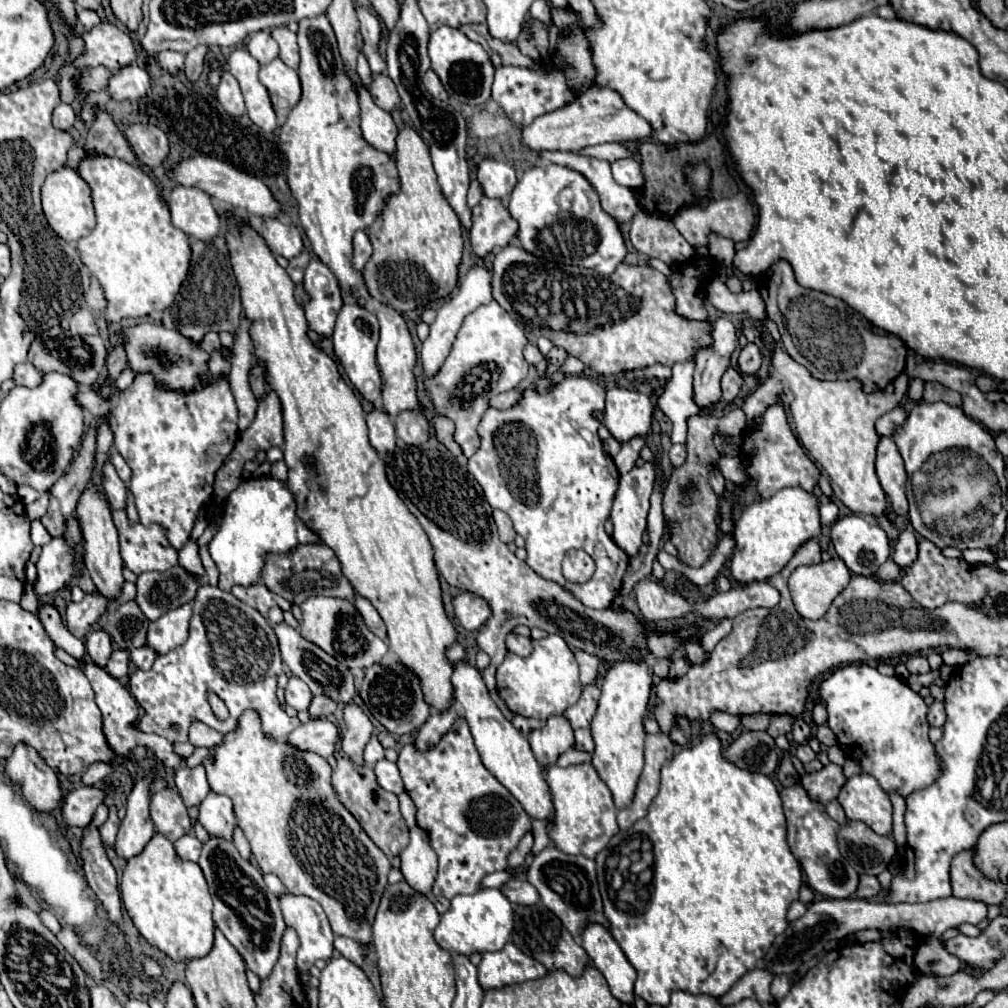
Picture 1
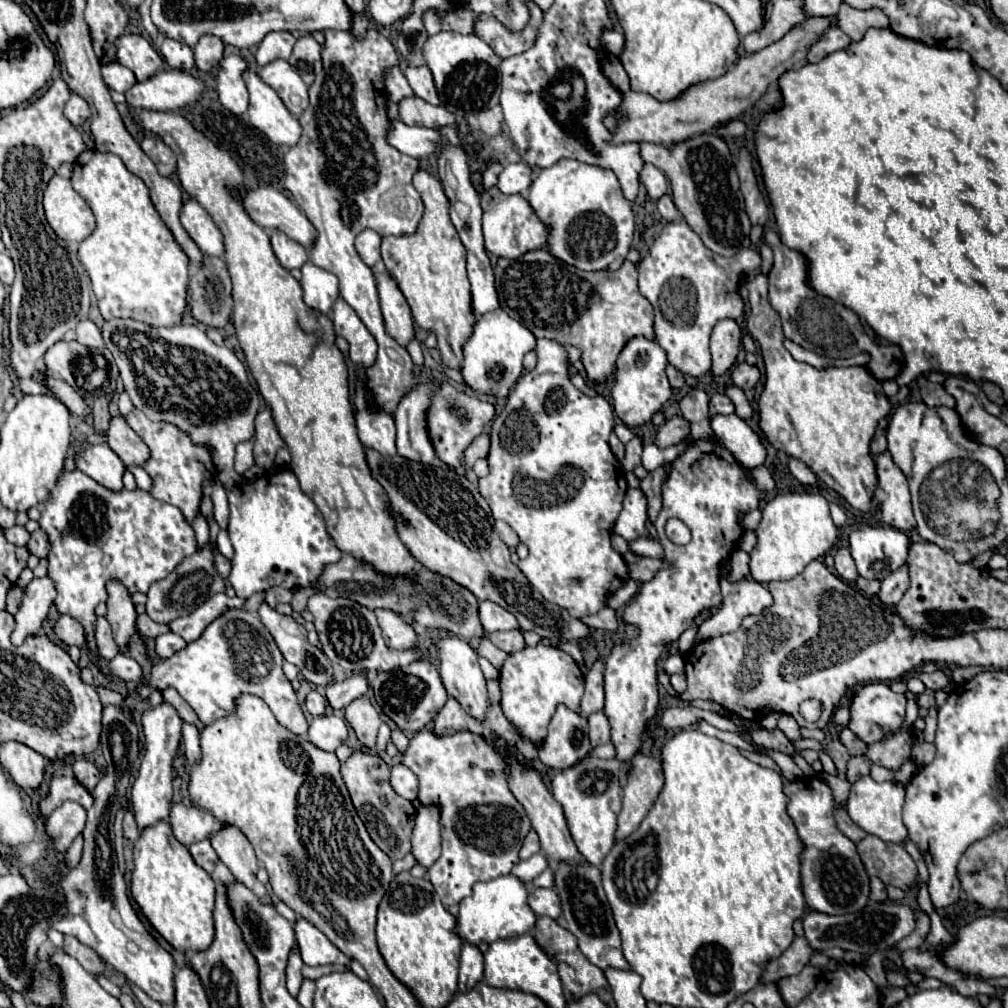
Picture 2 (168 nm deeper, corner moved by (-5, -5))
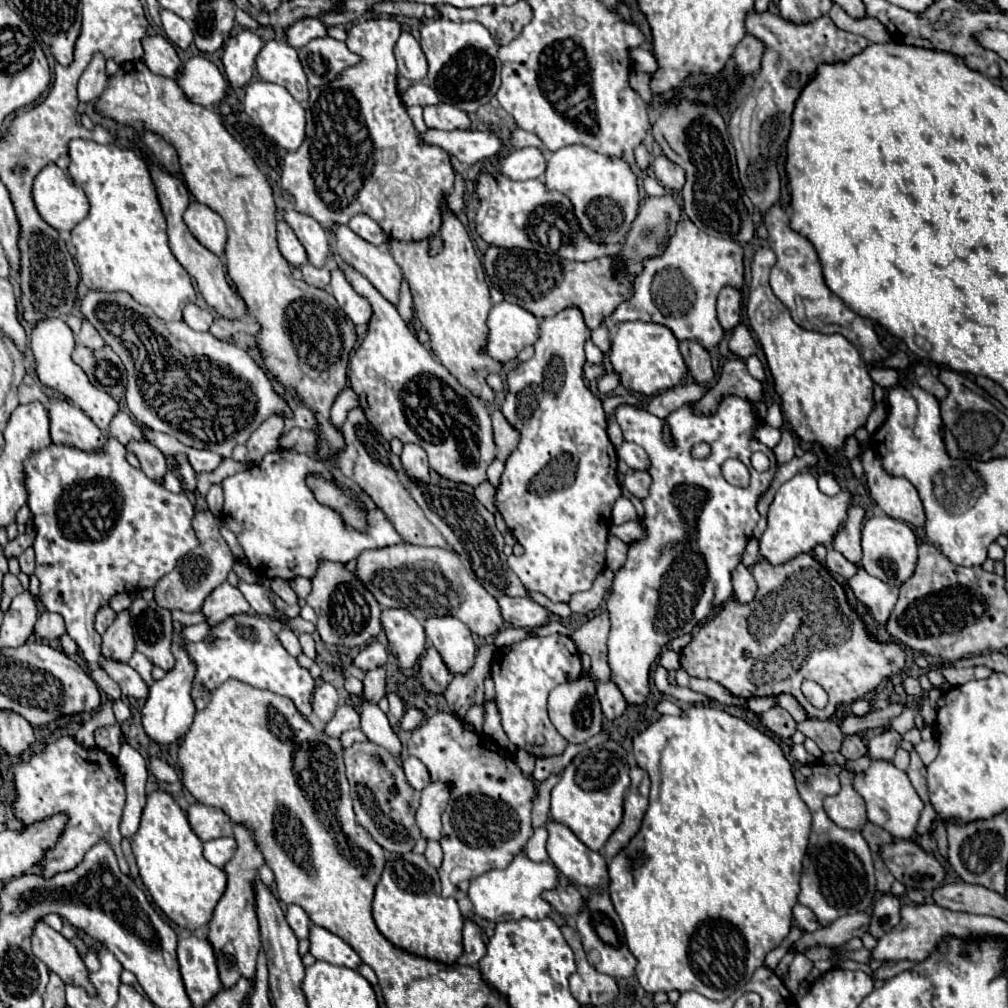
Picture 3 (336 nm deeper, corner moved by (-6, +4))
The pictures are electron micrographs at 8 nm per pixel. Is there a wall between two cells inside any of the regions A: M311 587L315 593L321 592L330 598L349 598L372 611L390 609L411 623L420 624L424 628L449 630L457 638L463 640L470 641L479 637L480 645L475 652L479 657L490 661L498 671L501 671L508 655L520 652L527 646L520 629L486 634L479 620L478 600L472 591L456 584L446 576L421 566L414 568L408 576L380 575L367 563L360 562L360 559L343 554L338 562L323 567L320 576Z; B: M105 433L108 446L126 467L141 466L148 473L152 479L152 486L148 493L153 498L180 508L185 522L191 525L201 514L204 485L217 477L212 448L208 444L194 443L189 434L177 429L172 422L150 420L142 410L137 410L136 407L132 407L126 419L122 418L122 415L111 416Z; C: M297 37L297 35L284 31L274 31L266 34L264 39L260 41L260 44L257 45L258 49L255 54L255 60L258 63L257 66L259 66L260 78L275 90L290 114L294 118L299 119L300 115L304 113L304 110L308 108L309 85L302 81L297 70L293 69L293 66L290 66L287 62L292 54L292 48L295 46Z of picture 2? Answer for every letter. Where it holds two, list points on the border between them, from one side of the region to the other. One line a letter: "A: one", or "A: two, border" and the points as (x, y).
A: two, border (480, 638), (487, 636), (508, 654)
B: two, border (126, 419), (125, 422), (148, 449), (148, 455), (142, 462), (143, 466)
C: two, border (286, 60), (281, 58), (273, 59), (259, 69)

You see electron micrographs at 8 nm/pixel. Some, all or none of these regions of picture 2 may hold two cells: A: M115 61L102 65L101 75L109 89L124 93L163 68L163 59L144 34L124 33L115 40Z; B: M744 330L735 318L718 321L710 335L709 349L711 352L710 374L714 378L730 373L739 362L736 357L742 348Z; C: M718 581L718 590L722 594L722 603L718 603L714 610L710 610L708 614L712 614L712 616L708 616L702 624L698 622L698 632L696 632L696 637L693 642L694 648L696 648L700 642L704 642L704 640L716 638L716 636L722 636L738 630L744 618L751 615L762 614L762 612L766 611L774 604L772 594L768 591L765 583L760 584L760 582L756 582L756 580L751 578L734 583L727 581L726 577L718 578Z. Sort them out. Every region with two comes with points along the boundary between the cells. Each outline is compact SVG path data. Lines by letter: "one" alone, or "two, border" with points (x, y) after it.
A: two, border (115, 61), (126, 67), (137, 81)
B: one
C: one

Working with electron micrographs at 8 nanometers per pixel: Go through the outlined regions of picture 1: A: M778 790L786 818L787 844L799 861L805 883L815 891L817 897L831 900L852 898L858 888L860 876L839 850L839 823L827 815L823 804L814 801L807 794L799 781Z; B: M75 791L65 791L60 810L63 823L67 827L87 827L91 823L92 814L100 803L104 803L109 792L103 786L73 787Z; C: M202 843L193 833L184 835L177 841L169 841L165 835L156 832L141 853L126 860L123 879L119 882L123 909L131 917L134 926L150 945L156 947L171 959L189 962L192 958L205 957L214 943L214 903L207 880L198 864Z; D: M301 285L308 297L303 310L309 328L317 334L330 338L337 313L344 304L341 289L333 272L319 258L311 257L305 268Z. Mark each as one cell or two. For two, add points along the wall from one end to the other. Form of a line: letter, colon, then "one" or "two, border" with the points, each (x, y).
A: one
B: one
C: two, border (174, 842), (174, 849), (182, 858), (197, 862)
D: one

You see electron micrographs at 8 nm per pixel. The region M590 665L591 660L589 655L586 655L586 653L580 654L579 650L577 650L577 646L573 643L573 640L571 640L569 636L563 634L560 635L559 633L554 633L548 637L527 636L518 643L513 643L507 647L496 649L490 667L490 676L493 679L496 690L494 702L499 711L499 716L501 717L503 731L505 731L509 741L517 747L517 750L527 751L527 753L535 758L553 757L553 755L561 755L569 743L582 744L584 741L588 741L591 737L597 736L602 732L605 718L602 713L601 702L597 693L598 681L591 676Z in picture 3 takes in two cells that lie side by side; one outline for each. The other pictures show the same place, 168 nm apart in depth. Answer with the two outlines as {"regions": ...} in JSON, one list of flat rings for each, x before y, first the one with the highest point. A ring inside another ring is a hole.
{"regions":[[[554,633,548,637,527,636,518,643,496,649,490,667,490,676,496,690,494,702,501,717,503,731,517,750,527,751,535,758,553,757,565,751,568,741,555,729,548,717,548,695,557,685,578,679,581,671,582,661,579,650,567,635]],[[586,653,580,654,582,671,578,679,557,685,548,695,548,717,555,729,569,743,582,744,602,732,605,718,597,693,598,681,591,676,591,660]]]}

